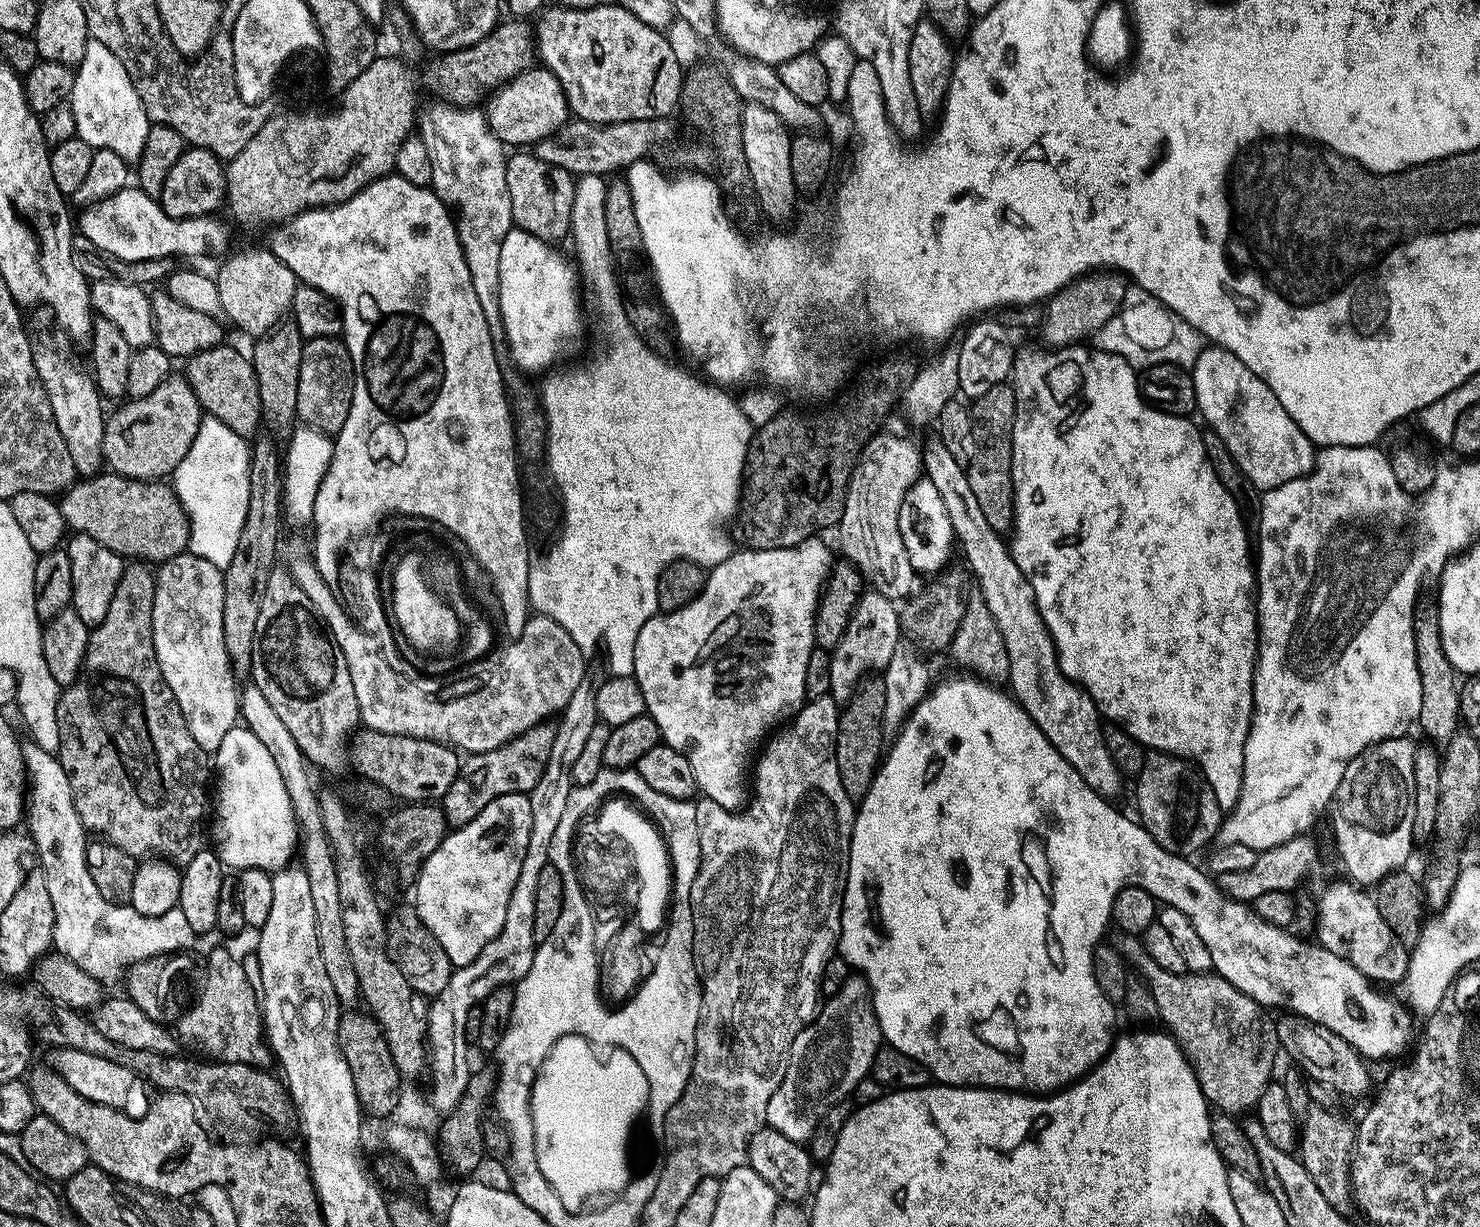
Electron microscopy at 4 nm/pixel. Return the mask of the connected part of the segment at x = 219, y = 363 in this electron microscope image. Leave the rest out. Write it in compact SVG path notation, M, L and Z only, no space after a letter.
M225 342L187 357L186 378L205 413L226 422L226 426L239 436L252 438L262 428L258 378L255 377L251 359L245 353L243 356L238 349L231 348L230 344Z

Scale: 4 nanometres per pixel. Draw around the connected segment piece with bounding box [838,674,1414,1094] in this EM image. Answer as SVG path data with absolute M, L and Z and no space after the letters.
M968 674L960 675L964 676L957 680L944 680L940 685L937 683L920 699L915 710L900 725L895 733L896 741L893 744L891 741L883 753L880 766L870 782L870 790L866 790L864 797L858 801L856 820L852 824L848 854L850 867L844 887L842 939L838 944L838 952L849 969L858 970L859 975L867 980L881 1037L891 1047L922 1062L929 1077L942 1084L1002 1088L1025 1094L1051 1094L1077 1083L1080 1077L1085 1076L1095 1064L1099 1064L1107 1056L1114 1039L1112 1027L1116 1024L1117 1005L1108 999L1102 986L1098 986L1098 978L1094 978L1092 959L1096 945L1105 939L1104 931L1110 928L1114 898L1129 884L1146 888L1161 905L1182 910L1182 914L1190 918L1194 930L1198 930L1202 942L1206 942L1206 947L1210 949L1216 975L1226 978L1226 982L1230 982L1242 994L1254 998L1254 1002L1258 1002L1261 1008L1284 1008L1280 1010L1305 1016L1310 1022L1326 1026L1326 1030L1338 1034L1338 1038L1342 1038L1369 1061L1396 1056L1408 1043L1413 1043L1413 1013L1403 1003L1400 1005L1386 993L1379 992L1376 989L1379 987L1350 962L1330 954L1319 943L1307 944L1306 941L1291 936L1293 933L1289 929L1279 928L1258 918L1255 907L1226 895L1220 889L1219 883L1203 867L1195 868L1191 864L1193 861L1189 857L1175 856L1158 846L1158 842L1154 842L1143 824L1131 815L1123 816L1112 805L1115 803L1109 802L1090 790L1090 786L1086 786L1082 774L1078 774L1078 770L1074 770L1074 766L1070 766L1070 762L1066 762L1066 758L1058 754L1046 734L1038 730L1034 718L1030 718L1024 707L1003 687Z

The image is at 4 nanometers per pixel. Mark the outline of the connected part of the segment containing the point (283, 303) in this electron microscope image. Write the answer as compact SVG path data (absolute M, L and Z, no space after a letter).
M252 248L231 256L214 276L220 312L228 315L229 325L237 324L251 338L264 337L291 313L294 290L298 286L296 276L271 250Z

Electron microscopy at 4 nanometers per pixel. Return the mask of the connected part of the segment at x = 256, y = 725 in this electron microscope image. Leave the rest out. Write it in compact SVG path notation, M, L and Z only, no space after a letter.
M253 684L241 691L239 695L241 719L249 730L265 744L277 763L278 772L282 776L286 792L290 794L290 802L294 806L294 814L299 831L302 833L302 867L306 870L306 878L310 881L310 895L314 901L314 922L318 926L318 951L322 953L326 974L334 985L334 994L340 999L341 1005L356 1006L361 1003L360 983L358 974L354 974L354 961L350 959L350 950L346 947L346 934L342 923L342 901L338 894L338 870L332 857L332 847L328 835L322 826L322 810L317 789L310 780L307 760L298 749L293 734L283 725L282 718L263 697L262 692Z

